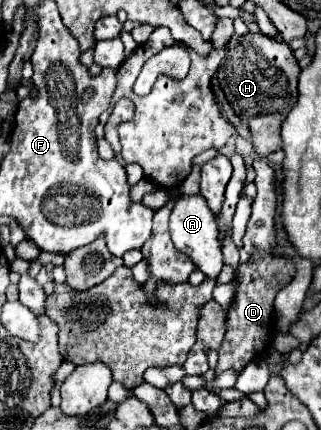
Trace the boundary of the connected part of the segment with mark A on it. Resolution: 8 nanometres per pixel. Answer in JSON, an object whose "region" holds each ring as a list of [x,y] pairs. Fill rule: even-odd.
{"region":[[[198,194],[198,196],[180,196],[180,200],[174,204],[172,216],[170,216],[170,234],[172,234],[172,242],[178,250],[182,250],[186,256],[190,256],[190,260],[194,262],[194,266],[198,270],[202,270],[206,274],[206,278],[218,278],[218,274],[224,266],[222,262],[222,250],[220,250],[220,242],[218,242],[218,222],[216,216],[210,212],[210,208],[206,206],[206,200]]]}

